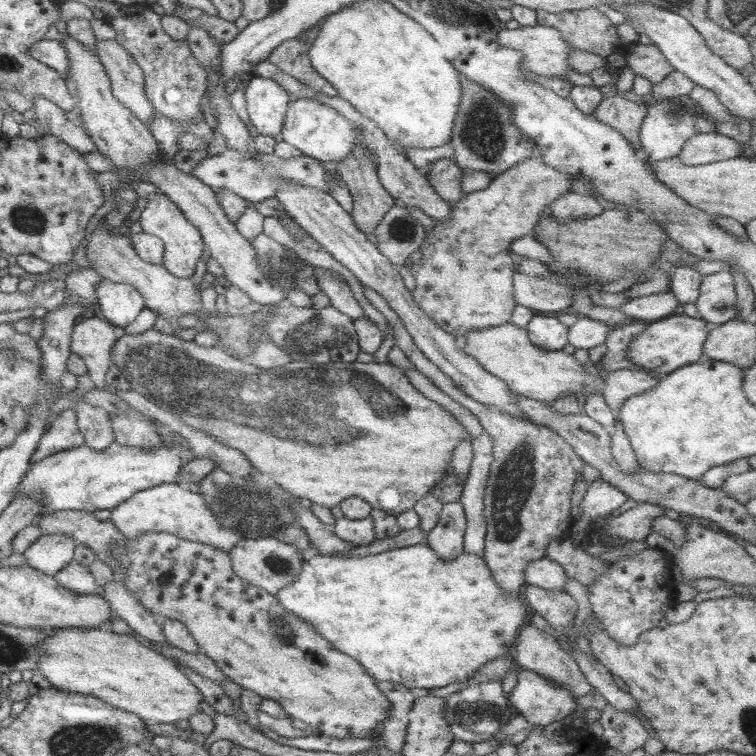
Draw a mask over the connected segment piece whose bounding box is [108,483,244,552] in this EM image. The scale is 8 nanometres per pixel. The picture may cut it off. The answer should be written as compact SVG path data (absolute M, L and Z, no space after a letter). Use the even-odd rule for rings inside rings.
M162 483L154 488L135 492L128 500L111 510L108 520L128 539L150 532L166 532L185 540L209 544L226 552L244 539L242 533L224 528L220 524L201 494L194 493L186 485L178 483Z

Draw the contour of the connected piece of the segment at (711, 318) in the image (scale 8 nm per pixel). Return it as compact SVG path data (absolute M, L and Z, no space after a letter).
M726 270L703 275L695 305L701 320L711 326L736 319L736 292L733 276Z

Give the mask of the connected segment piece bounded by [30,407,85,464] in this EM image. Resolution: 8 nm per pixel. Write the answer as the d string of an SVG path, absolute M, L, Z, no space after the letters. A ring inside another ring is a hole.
M73 408L62 410L52 424L43 432L38 446L31 456L31 464L54 453L66 451L85 444L85 438L79 431L77 416Z

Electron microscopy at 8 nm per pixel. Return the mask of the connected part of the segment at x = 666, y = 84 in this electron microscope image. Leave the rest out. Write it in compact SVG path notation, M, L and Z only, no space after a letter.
M674 69L665 79L654 84L648 97L643 99L641 96L632 93L631 90L622 92L628 100L640 104L641 102L650 103L652 99L664 99L681 97L687 98L689 92L695 87L695 82L690 80L683 72Z

